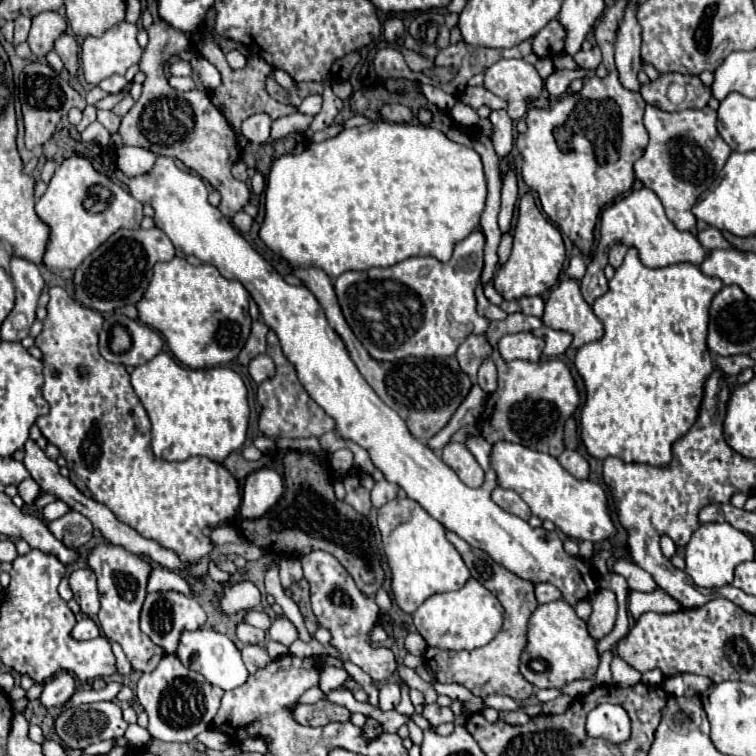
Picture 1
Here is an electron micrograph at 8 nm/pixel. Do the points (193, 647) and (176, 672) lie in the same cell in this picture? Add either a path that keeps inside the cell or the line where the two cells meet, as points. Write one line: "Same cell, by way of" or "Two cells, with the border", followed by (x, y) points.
Two cells, with the border (175, 654), (189, 670), (202, 674), (213, 686), (218, 686), (225, 692)

